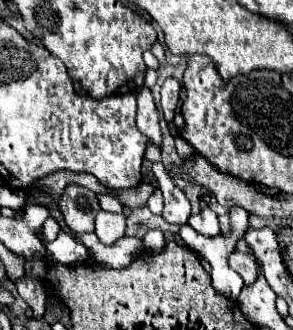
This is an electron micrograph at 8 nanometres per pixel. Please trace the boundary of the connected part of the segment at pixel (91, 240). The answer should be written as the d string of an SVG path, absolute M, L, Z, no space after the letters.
M85 233L79 237L81 243L87 249L87 255L97 261L103 267L113 267L113 269L121 269L127 267L129 261L135 259L135 255L139 255L143 251L143 243L137 237L125 235L121 237L117 243L113 245L103 245L93 233Z

